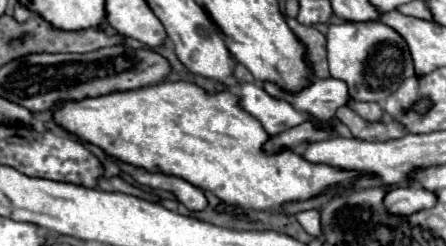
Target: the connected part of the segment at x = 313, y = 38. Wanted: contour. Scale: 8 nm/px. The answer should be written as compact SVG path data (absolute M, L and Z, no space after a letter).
M286 18L286 22L294 30L294 34L306 44L308 60L314 66L314 76L316 78L330 76L330 70L326 68L326 36L322 32L318 32L314 26L304 26L304 24L296 22L294 18Z

